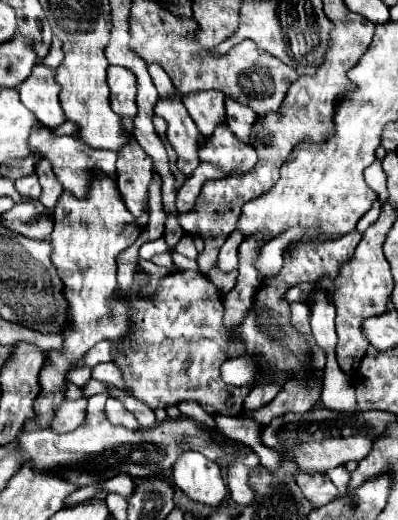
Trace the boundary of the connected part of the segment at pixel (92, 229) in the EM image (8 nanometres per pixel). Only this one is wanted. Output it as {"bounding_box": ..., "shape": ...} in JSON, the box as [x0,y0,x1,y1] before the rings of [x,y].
{"bounding_box":[25,177,141,431],"shape":[[[99,177],[99,181],[91,185],[91,193],[83,197],[83,201],[79,201],[79,197],[71,197],[71,193],[67,191],[57,201],[57,207],[53,211],[51,261],[65,283],[65,299],[71,305],[71,325],[63,331],[63,351],[49,351],[49,357],[41,369],[41,393],[35,399],[37,421],[27,423],[25,431],[49,427],[55,415],[55,407],[63,401],[65,373],[95,343],[103,339],[113,341],[127,333],[127,307],[113,297],[113,291],[117,287],[115,259],[121,251],[131,247],[139,235],[141,229],[135,227],[133,215],[127,211],[123,197],[117,189],[117,181],[111,181],[111,177]]]}

